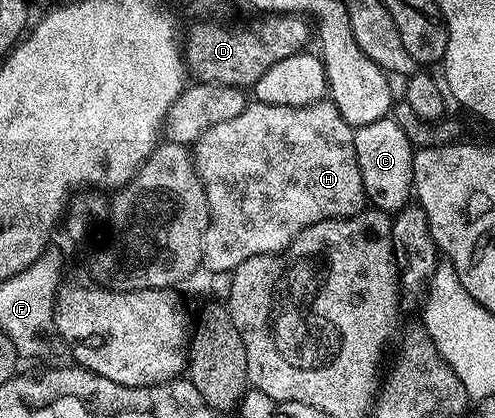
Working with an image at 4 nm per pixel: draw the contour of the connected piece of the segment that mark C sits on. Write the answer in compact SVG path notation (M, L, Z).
M387 117L384 119L377 119L372 121L368 125L363 127L354 128L354 144L356 145L356 161L360 165L360 177L364 181L364 189L366 190L366 197L371 208L377 209L379 211L385 211L387 213L397 213L402 210L403 207L407 206L408 199L406 199L406 191L408 195L408 188L412 183L412 162L410 163L410 153L412 153L411 143L404 135L404 131L401 129L400 125L397 124L397 121L393 117Z

